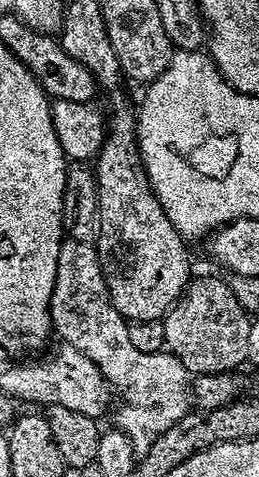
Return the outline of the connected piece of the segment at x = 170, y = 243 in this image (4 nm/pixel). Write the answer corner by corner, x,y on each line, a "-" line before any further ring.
117,95
113,99
113,112
107,115
107,134
105,136
105,144
101,147
101,152
95,160
95,174
97,176
97,192
99,193
99,233
97,234
97,256
99,257
99,265
103,269
103,281
107,285
107,293
111,305
115,305
115,309
129,323
142,323
143,321
155,321
156,319
164,320
169,314
172,307
177,304
177,298
185,292
185,286
189,284
191,272
189,272
189,251
186,240
175,229
175,225
171,225
171,221
167,217
167,213
163,209
163,205
159,201
159,197
153,192
153,187
149,184
149,178
145,172
145,167
141,163
141,150
137,147
137,117
134,108
129,108
125,104
125,99
121,95

